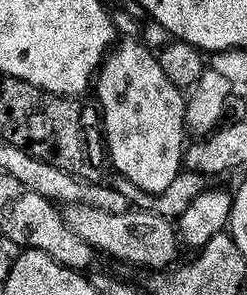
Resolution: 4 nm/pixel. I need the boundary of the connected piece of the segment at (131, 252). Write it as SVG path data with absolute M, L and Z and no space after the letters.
M67 205L64 216L68 227L72 227L72 231L76 231L76 235L80 235L91 249L99 254L107 253L126 265L135 265L145 271L166 271L177 262L174 260L178 257L180 233L169 217L160 217L153 211L127 211L112 215L87 205Z

